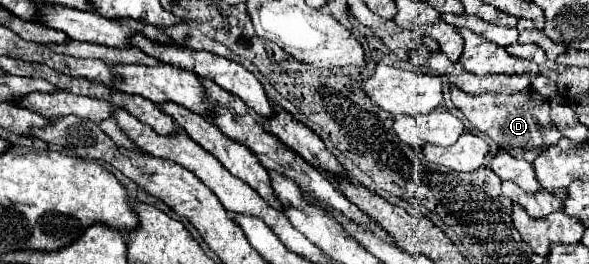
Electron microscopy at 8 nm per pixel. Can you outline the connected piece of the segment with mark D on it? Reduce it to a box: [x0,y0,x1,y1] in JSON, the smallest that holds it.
[450,87,562,161]

